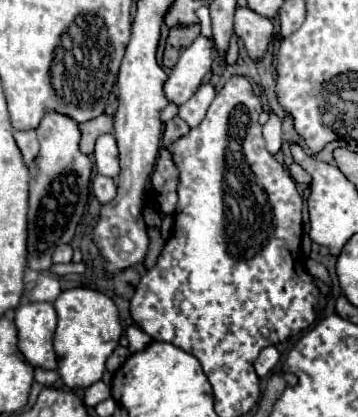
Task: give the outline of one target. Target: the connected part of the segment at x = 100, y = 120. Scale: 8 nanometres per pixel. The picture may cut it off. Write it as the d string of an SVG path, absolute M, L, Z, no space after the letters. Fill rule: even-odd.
M102 114L102 116L98 116L98 118L90 120L90 122L80 124L80 134L82 134L80 136L80 152L82 154L92 154L96 138L106 134L106 132L112 132L112 126L114 124L106 114Z

